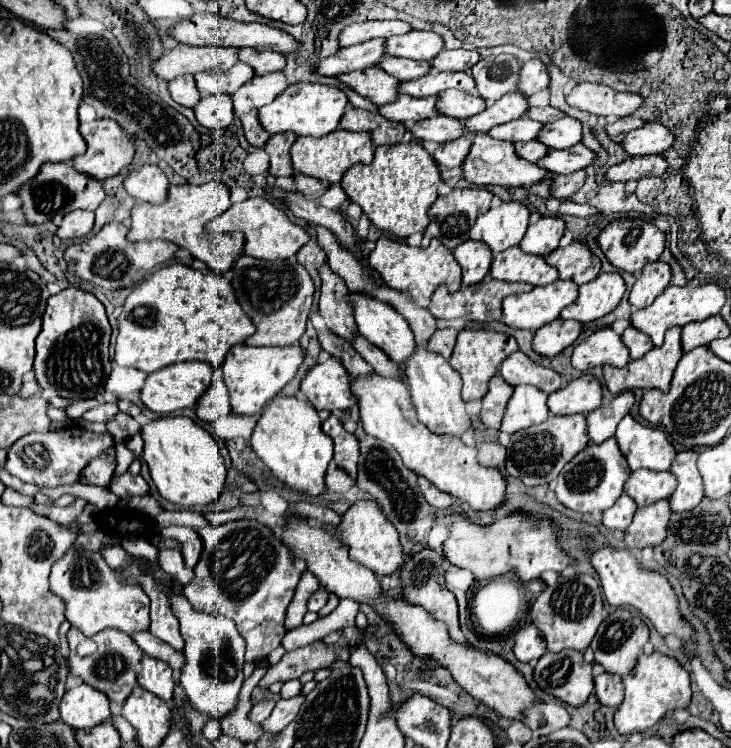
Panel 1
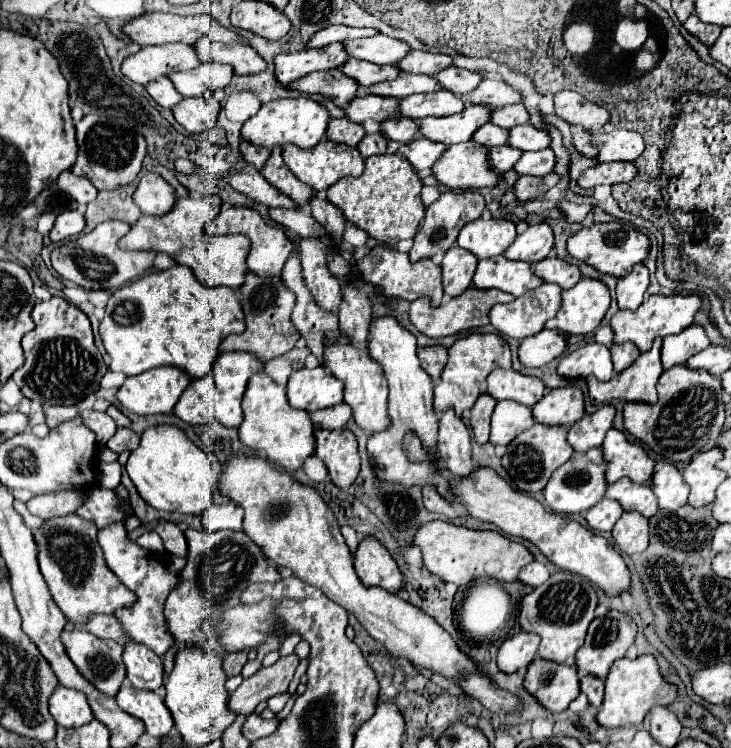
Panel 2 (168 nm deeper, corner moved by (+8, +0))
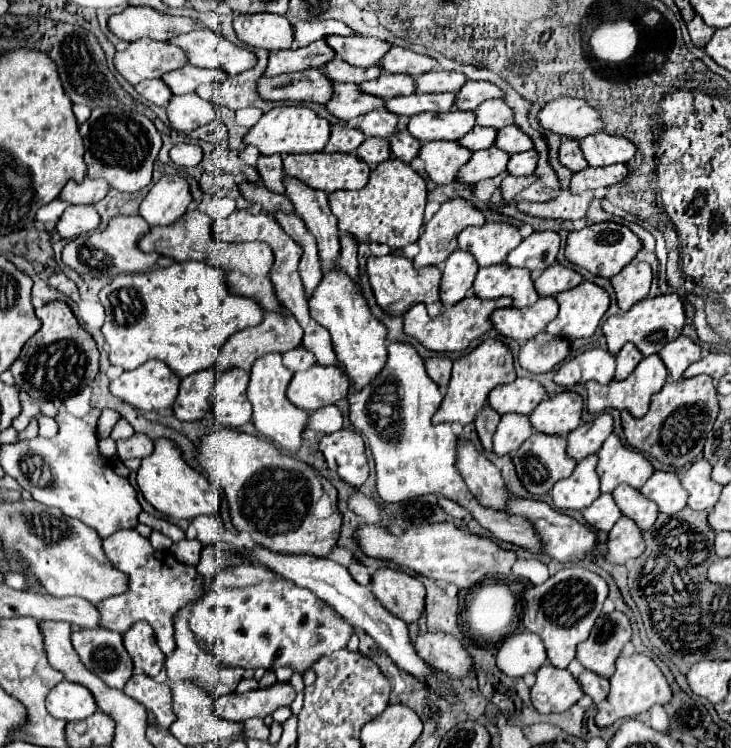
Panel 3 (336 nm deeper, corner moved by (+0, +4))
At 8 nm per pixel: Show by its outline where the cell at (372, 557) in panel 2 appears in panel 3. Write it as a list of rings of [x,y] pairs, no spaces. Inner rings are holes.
[[[379,568],[373,574],[371,592],[393,616],[401,618],[407,624],[417,622],[425,610],[423,584],[403,570]]]

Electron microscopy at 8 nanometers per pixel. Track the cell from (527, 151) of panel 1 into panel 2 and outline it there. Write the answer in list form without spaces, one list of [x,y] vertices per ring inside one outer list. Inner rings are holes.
[[[499,146],[499,148],[491,148],[491,164],[495,164],[495,168],[499,168],[499,172],[507,172],[515,166],[515,162],[519,160],[521,152],[515,148],[507,148],[507,146]]]

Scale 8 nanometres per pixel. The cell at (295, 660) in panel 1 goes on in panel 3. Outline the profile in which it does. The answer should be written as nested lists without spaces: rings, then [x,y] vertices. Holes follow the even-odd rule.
[[[277,682],[271,688],[257,688],[245,694],[227,694],[215,700],[215,716],[231,722],[245,722],[249,718],[267,718],[277,708],[289,706],[295,690],[289,682]]]

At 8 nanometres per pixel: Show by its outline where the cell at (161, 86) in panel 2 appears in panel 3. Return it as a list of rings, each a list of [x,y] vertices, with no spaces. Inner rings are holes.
[[[153,78],[153,80],[143,80],[139,86],[135,86],[137,94],[141,94],[145,100],[157,104],[157,106],[167,106],[171,100],[171,90],[167,88],[167,84],[163,84],[161,78]]]

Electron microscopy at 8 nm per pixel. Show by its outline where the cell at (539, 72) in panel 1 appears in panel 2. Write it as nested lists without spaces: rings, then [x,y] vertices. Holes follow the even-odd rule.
[[[487,76],[469,96],[463,96],[463,102],[477,102],[487,104],[491,108],[503,108],[507,104],[521,102],[519,90],[511,88],[511,84],[505,84],[501,78]]]

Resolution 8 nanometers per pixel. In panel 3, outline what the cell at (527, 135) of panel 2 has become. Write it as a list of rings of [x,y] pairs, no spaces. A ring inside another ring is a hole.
[[[505,126],[501,130],[497,130],[497,138],[495,138],[495,146],[507,154],[515,154],[515,152],[525,152],[531,150],[531,138],[527,134],[523,134],[517,126]]]

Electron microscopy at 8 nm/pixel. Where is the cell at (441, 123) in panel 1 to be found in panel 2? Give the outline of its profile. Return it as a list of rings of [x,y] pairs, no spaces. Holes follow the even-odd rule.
[[[407,116],[391,118],[381,124],[381,132],[391,140],[397,140],[401,144],[409,144],[415,138],[419,138],[419,122],[407,118]]]

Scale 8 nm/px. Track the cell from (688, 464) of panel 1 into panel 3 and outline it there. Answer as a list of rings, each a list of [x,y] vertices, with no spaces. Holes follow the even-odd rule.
[[[655,472],[641,488],[641,494],[655,502],[659,512],[669,516],[687,506],[687,492],[681,488],[679,476],[673,472]]]

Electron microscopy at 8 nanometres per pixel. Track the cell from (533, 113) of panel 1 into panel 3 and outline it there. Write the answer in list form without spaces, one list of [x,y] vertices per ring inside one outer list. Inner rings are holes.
[[[485,100],[475,108],[475,124],[499,130],[513,124],[513,110],[503,100]]]

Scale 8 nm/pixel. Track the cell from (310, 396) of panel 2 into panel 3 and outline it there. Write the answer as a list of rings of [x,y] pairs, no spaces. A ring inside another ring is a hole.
[[[313,364],[303,372],[295,372],[287,396],[291,404],[307,412],[335,404],[349,394],[349,380],[337,366]]]

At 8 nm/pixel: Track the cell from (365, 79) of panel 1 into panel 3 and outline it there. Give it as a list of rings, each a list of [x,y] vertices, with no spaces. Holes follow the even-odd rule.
[[[319,68],[279,74],[275,78],[259,78],[257,92],[265,102],[317,102],[325,104],[331,98],[333,84]]]

